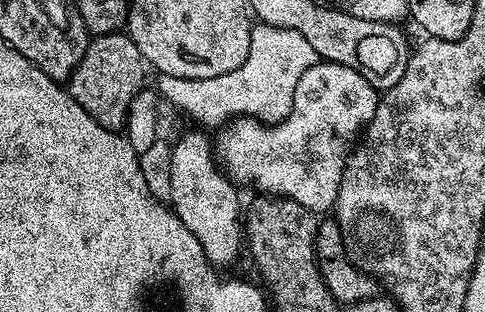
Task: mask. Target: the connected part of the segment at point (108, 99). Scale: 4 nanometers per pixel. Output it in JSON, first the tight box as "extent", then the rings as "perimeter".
{"extent":[67,31,147,131],"perimeter":[[[112,31],[106,35],[93,35],[89,48],[83,53],[83,61],[79,61],[67,80],[67,90],[90,117],[99,121],[99,125],[109,131],[121,131],[126,126],[131,101],[146,86],[145,71],[147,64],[143,53],[139,53],[139,45],[135,45],[128,33]]]}

